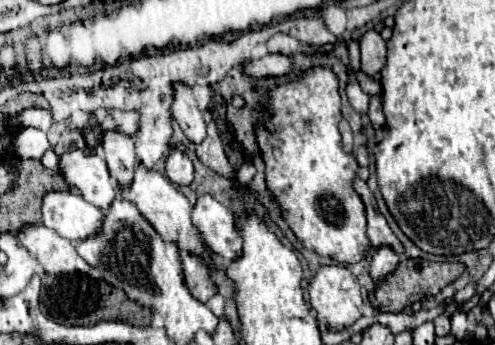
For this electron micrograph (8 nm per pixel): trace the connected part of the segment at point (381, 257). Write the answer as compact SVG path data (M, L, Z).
M390 246L376 248L374 254L372 254L372 262L370 262L372 280L378 284L378 280L382 280L382 276L394 272L394 268L398 266L398 258L400 256Z

